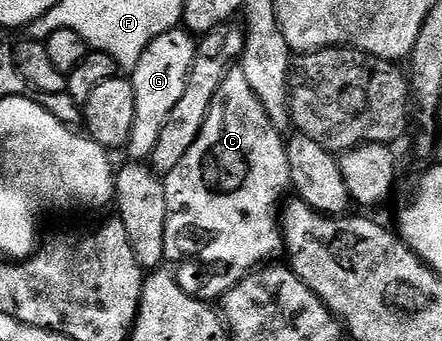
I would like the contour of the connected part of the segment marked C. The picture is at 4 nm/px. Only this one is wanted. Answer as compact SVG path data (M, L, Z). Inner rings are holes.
M244 69L229 70L222 84L218 84L218 92L214 92L214 100L198 140L190 144L190 152L182 156L182 164L178 164L178 168L163 179L166 192L165 259L171 263L184 262L189 258L192 262L212 266L212 275L205 280L204 286L210 293L223 296L247 274L275 259L272 257L284 250L280 211L292 184L291 171L285 135L277 130L262 100L258 100L254 88L250 88Z

